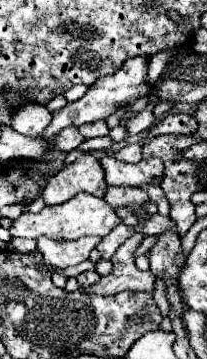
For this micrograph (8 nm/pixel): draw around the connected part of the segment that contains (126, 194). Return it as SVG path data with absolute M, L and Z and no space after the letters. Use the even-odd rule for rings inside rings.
M108 187L104 199L106 199L108 203L112 203L114 207L128 207L130 203L134 203L134 205L130 205L130 207L138 213L138 219L142 219L144 209L140 209L138 203L148 201L148 193L146 193L146 189L142 189L142 187Z

